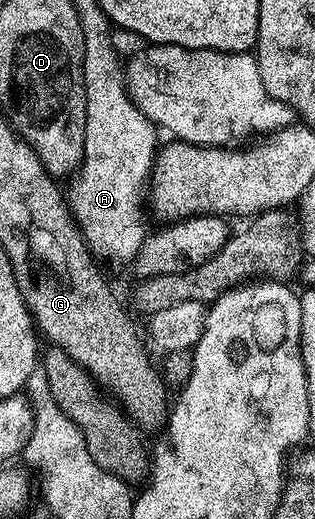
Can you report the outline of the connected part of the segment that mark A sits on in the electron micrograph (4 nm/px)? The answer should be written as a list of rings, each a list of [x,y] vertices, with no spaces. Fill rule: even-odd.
[[[87,33],[82,71],[86,85],[86,131],[82,165],[87,170],[81,176],[81,188],[73,185],[69,187],[70,210],[82,229],[81,237],[91,251],[130,264],[148,237],[148,229],[142,224],[140,216],[140,202],[142,200],[143,203],[144,185],[156,156],[156,127],[126,93],[120,62],[118,66],[114,59],[114,46],[104,35]]]

